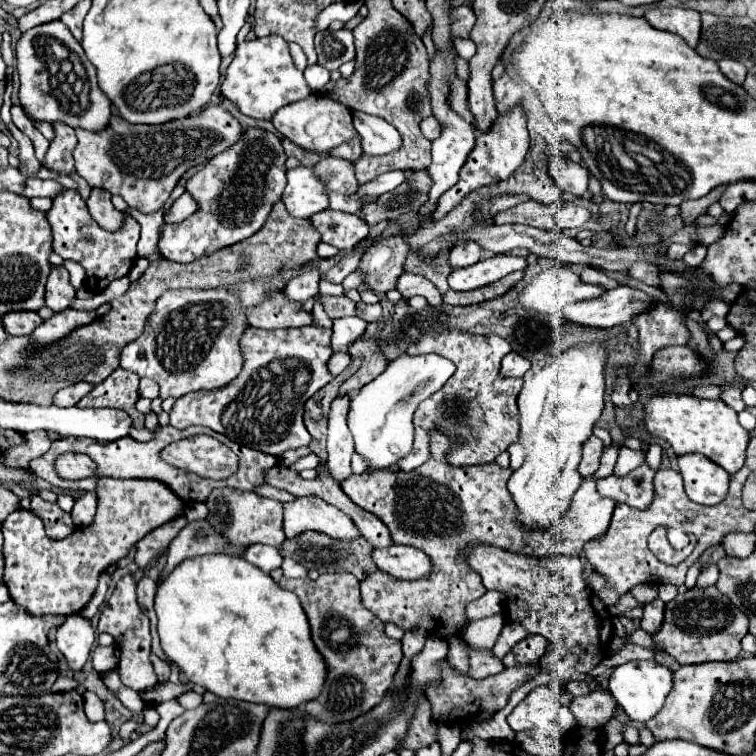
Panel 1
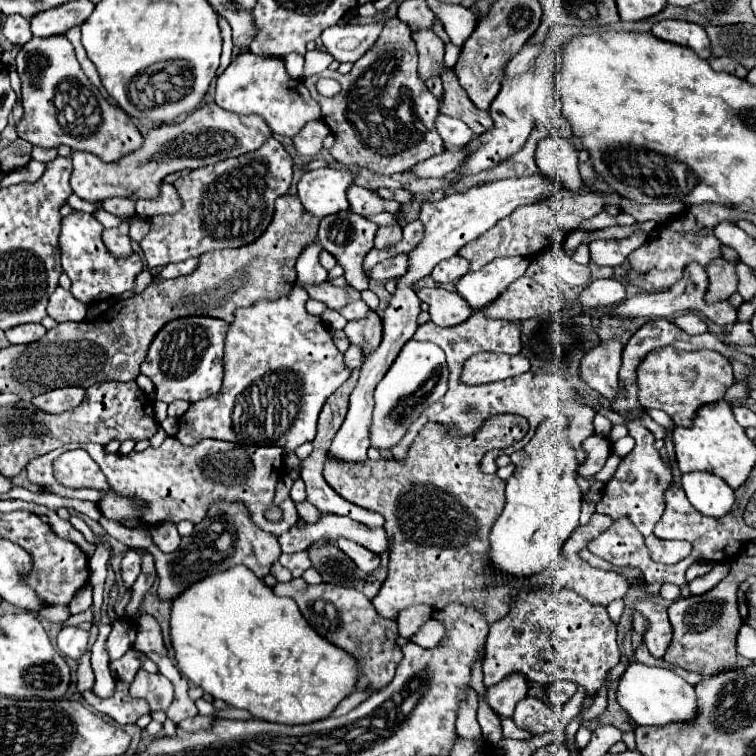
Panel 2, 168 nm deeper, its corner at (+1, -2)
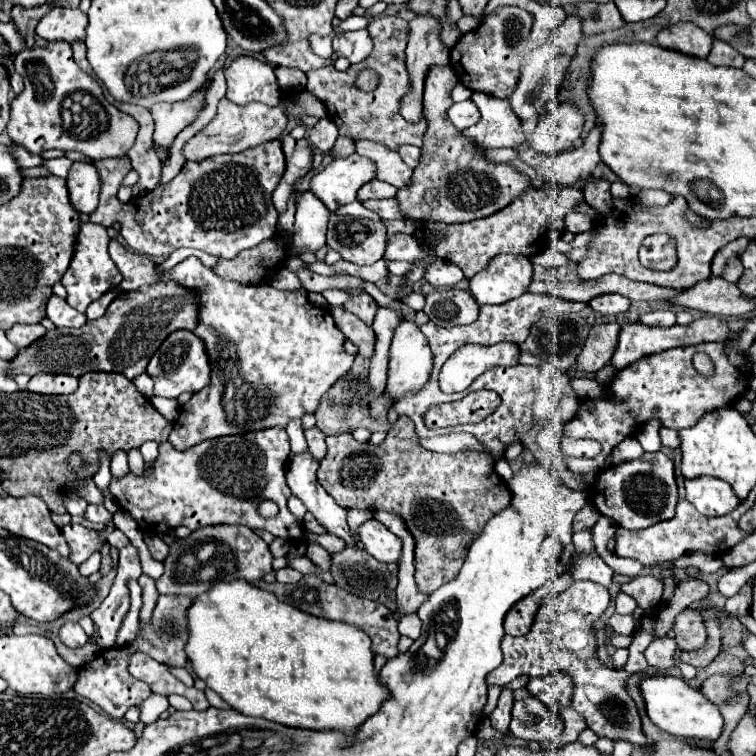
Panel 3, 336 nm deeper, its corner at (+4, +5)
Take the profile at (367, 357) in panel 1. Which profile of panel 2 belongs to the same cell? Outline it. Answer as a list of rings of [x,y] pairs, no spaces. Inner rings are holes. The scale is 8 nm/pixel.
[[[371,310],[365,318],[361,320],[351,320],[347,322],[345,326],[345,334],[349,336],[351,344],[359,344],[365,352],[365,356],[375,350],[375,346],[379,346],[381,342],[381,332],[383,332],[383,326],[381,326],[381,318],[377,316],[375,310]]]

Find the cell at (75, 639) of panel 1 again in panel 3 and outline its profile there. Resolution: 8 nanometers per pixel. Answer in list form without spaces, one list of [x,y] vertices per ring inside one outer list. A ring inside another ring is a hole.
[[[68,621],[60,627],[60,641],[70,647],[70,649],[76,649],[76,647],[82,647],[86,641],[88,641],[88,635],[84,633],[84,629],[74,623],[74,621]]]

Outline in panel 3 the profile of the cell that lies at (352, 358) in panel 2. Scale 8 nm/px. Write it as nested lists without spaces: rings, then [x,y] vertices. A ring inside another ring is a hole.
[[[342,307],[330,309],[338,329],[358,347],[358,355],[370,357],[374,353],[374,331],[372,327],[366,327],[356,315],[344,311]]]

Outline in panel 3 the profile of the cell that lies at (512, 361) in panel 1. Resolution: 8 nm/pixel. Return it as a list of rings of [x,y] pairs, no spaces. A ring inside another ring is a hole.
[[[514,343],[496,345],[464,345],[460,347],[440,371],[440,389],[444,393],[464,391],[478,375],[492,367],[518,365],[520,349]]]

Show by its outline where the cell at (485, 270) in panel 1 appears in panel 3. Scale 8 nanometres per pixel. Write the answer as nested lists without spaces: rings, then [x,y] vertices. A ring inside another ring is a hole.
[[[496,255],[492,263],[468,281],[478,305],[500,305],[520,297],[532,281],[532,263],[524,255]]]

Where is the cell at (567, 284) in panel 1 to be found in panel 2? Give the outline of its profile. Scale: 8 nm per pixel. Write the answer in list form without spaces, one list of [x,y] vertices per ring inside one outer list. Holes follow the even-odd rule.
[[[593,280],[581,294],[581,302],[587,308],[605,308],[621,304],[625,298],[625,284],[619,280]]]

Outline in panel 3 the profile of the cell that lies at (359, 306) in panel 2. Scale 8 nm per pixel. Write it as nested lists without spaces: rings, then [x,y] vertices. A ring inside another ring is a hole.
[[[328,289],[322,293],[326,297],[326,301],[332,305],[332,307],[342,307],[352,295],[348,291],[334,291],[334,289]]]

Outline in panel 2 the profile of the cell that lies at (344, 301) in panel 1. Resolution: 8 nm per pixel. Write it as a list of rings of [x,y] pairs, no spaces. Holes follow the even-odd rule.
[[[321,282],[321,284],[315,284],[315,286],[307,286],[307,292],[309,292],[309,296],[313,300],[319,300],[319,302],[327,304],[333,310],[339,310],[339,308],[347,306],[349,302],[361,298],[361,292],[359,290],[355,290],[351,286],[337,288],[333,284],[329,284],[329,282]]]

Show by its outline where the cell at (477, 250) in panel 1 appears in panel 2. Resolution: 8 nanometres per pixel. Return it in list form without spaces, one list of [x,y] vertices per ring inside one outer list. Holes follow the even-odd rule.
[[[451,258],[447,262],[439,262],[439,266],[435,266],[433,270],[433,280],[437,284],[453,284],[457,282],[461,276],[465,276],[469,272],[469,266],[467,266],[467,260],[465,258]]]

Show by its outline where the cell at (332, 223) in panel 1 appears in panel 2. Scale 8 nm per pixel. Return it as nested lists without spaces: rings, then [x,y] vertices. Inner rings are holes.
[[[347,210],[347,212],[339,212],[339,214],[333,214],[333,216],[327,216],[321,220],[321,226],[319,226],[319,244],[335,256],[337,264],[343,266],[345,270],[345,280],[349,286],[357,288],[357,290],[367,290],[369,288],[369,278],[363,276],[363,260],[367,256],[367,252],[375,246],[373,244],[373,238],[375,238],[375,232],[377,232],[377,224],[365,220],[363,216]]]

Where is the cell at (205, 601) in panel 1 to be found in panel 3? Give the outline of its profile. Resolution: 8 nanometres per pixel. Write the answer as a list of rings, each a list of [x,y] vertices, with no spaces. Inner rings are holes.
[[[234,579],[234,581],[220,581],[216,585],[210,587],[210,591],[206,591],[204,595],[198,595],[192,605],[186,611],[186,619],[188,619],[188,643],[186,643],[186,655],[192,663],[194,673],[206,681],[206,685],[216,691],[232,709],[250,715],[250,717],[262,717],[262,719],[270,719],[274,723],[282,723],[288,727],[304,727],[304,729],[318,729],[318,731],[330,731],[330,729],[338,729],[342,733],[346,733],[348,737],[370,717],[378,711],[380,703],[388,697],[388,691],[380,685],[376,673],[374,673],[374,655],[370,651],[370,637],[360,631],[354,625],[348,623],[338,623],[338,621],[328,621],[328,619],[320,619],[320,617],[312,617],[308,613],[302,613],[300,609],[292,607],[292,605],[284,605],[282,601],[276,599],[276,595],[272,595],[270,591],[264,591],[256,585],[252,585],[250,581],[244,579]]]

